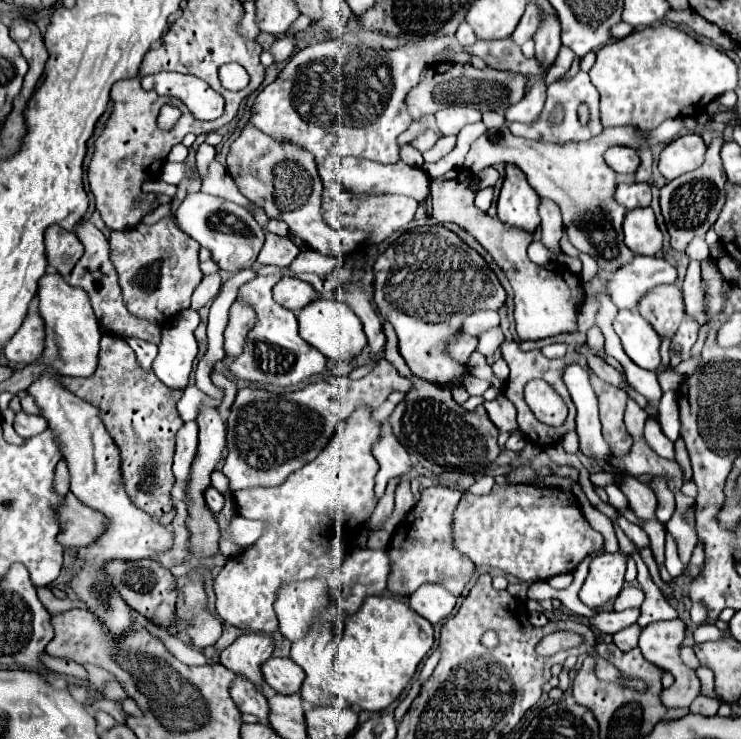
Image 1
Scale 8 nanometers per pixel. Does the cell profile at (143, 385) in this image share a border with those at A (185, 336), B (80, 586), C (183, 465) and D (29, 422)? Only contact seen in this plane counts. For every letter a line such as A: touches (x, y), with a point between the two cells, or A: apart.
A: touches (164, 382)
B: touches (115, 444)
C: touches (174, 451)
D: apart

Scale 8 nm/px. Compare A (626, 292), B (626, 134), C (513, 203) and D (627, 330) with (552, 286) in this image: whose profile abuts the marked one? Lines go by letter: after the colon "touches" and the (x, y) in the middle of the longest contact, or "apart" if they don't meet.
A: apart
B: touches (467, 169)
C: touches (513, 225)
D: apart

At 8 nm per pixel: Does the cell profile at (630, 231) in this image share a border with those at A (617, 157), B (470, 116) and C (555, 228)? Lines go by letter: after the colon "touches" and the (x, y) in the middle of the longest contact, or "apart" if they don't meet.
A: apart
B: apart
C: apart

